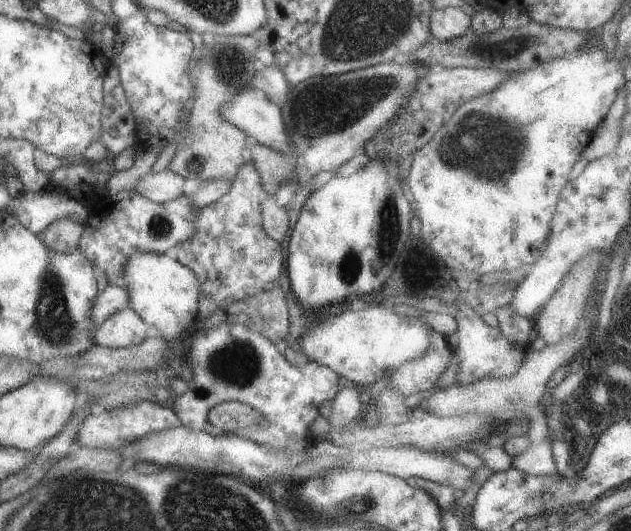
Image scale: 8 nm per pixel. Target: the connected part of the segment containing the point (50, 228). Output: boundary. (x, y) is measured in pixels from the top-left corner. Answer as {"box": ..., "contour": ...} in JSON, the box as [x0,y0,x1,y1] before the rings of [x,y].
{"box":[37,216,84,252],"contour":[[[65,216],[52,221],[37,235],[39,241],[49,249],[60,252],[73,251],[84,228],[84,225],[79,225],[77,221],[67,219]]]}

